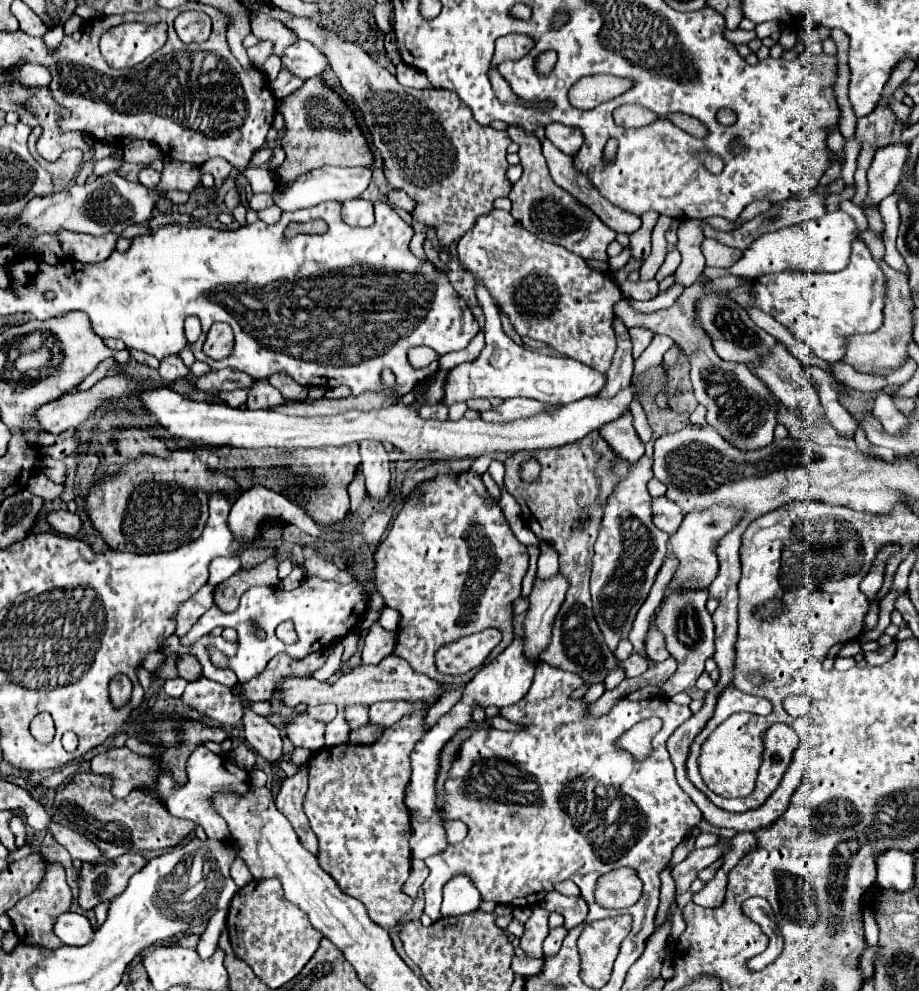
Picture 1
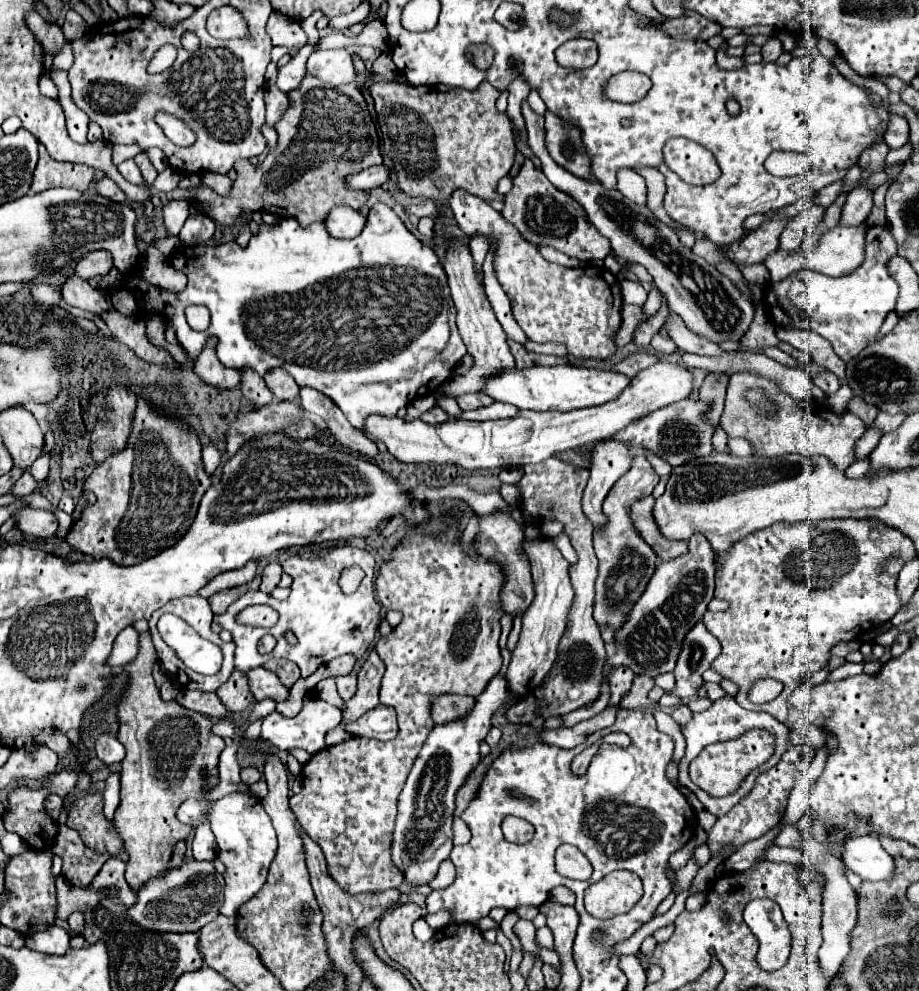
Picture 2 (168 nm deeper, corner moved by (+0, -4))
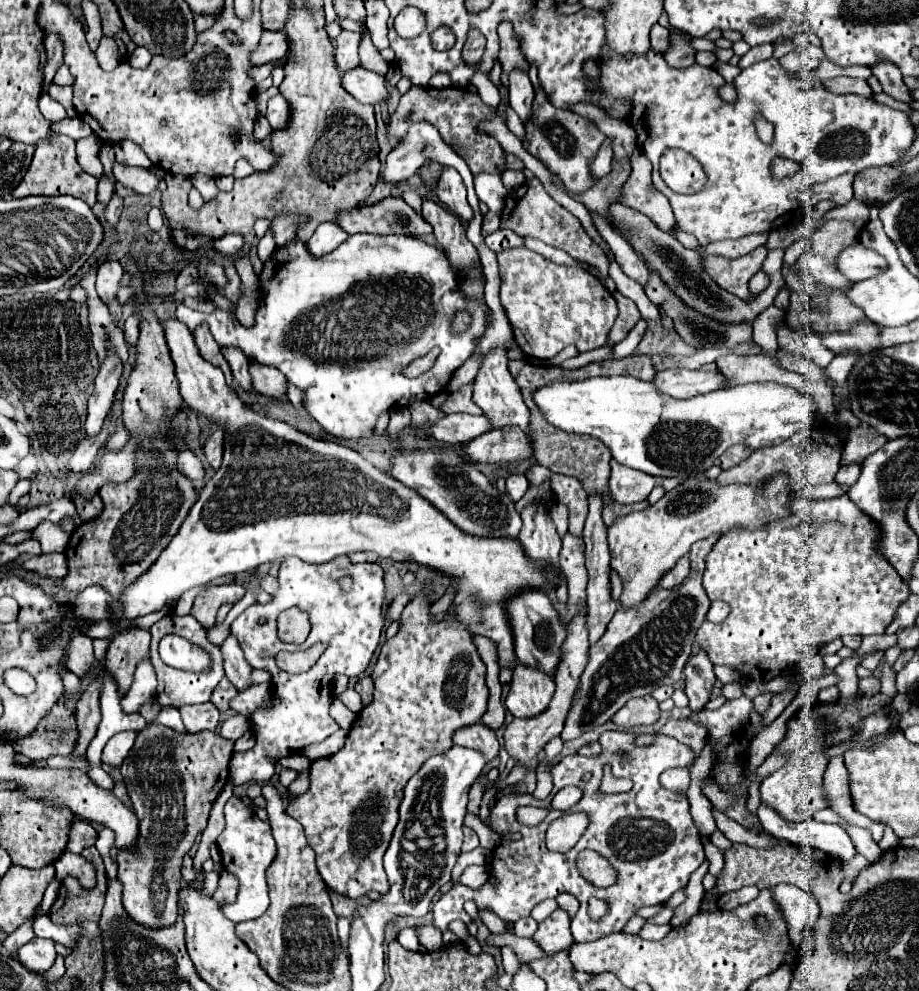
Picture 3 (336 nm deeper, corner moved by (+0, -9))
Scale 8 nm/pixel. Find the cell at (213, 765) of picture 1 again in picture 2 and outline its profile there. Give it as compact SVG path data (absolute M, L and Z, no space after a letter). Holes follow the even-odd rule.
M208 786L198 798L182 802L176 816L182 824L190 824L194 828L200 826L202 822L210 822L210 828L218 844L218 858L226 864L226 874L224 874L226 888L220 914L236 916L238 908L244 902L248 902L266 882L268 866L276 854L276 832L272 828L270 816L264 812L258 798L254 798L248 792L232 792L210 804L208 798L214 788L216 786Z

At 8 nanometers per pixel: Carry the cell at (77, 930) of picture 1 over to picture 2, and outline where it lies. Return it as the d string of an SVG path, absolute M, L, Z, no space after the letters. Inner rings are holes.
M52 926L46 932L38 932L26 938L26 946L46 954L64 954L70 948L70 932L62 926Z

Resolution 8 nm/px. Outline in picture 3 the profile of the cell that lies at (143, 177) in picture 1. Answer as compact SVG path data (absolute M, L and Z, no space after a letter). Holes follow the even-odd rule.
M130 141L116 143L114 153L116 153L116 161L122 165L136 165L136 167L144 167L144 169L148 169L152 165L150 159L146 157L146 153L136 143L130 143Z

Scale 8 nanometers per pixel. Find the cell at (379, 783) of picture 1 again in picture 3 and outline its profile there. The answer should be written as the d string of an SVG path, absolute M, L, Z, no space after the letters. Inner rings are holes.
M430 589L414 597L414 601L402 611L402 629L394 639L384 643L372 671L376 685L374 701L358 713L344 747L332 757L320 758L312 763L310 789L294 801L288 801L286 807L286 813L304 827L308 845L316 853L316 867L324 883L332 891L352 899L362 897L368 891L388 891L390 885L382 867L382 857L392 839L392 831L398 825L398 807L408 779L420 771L428 757L446 753L450 745L454 745L454 731L478 723L488 703L488 687L484 681L486 667L470 639L472 635L462 623L450 617L432 625L428 617L428 593Z

